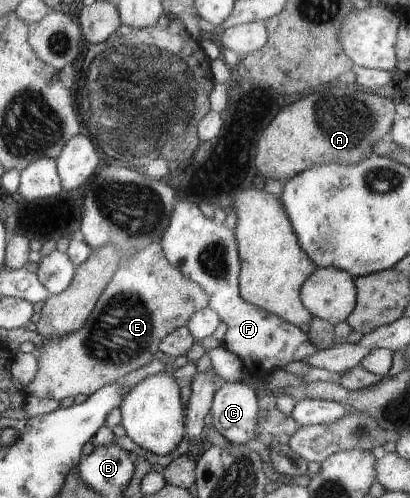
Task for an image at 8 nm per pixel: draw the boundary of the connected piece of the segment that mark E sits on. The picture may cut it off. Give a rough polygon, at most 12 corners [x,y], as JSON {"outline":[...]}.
{"outline":[[159,242],[127,254],[83,326],[33,348],[24,394],[93,394],[208,306]]}

